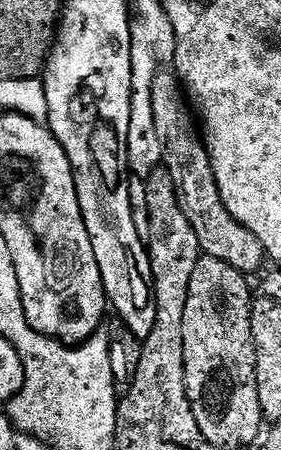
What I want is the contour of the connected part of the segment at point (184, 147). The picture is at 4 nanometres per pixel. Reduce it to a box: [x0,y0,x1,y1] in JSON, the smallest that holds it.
[151,79,265,273]

